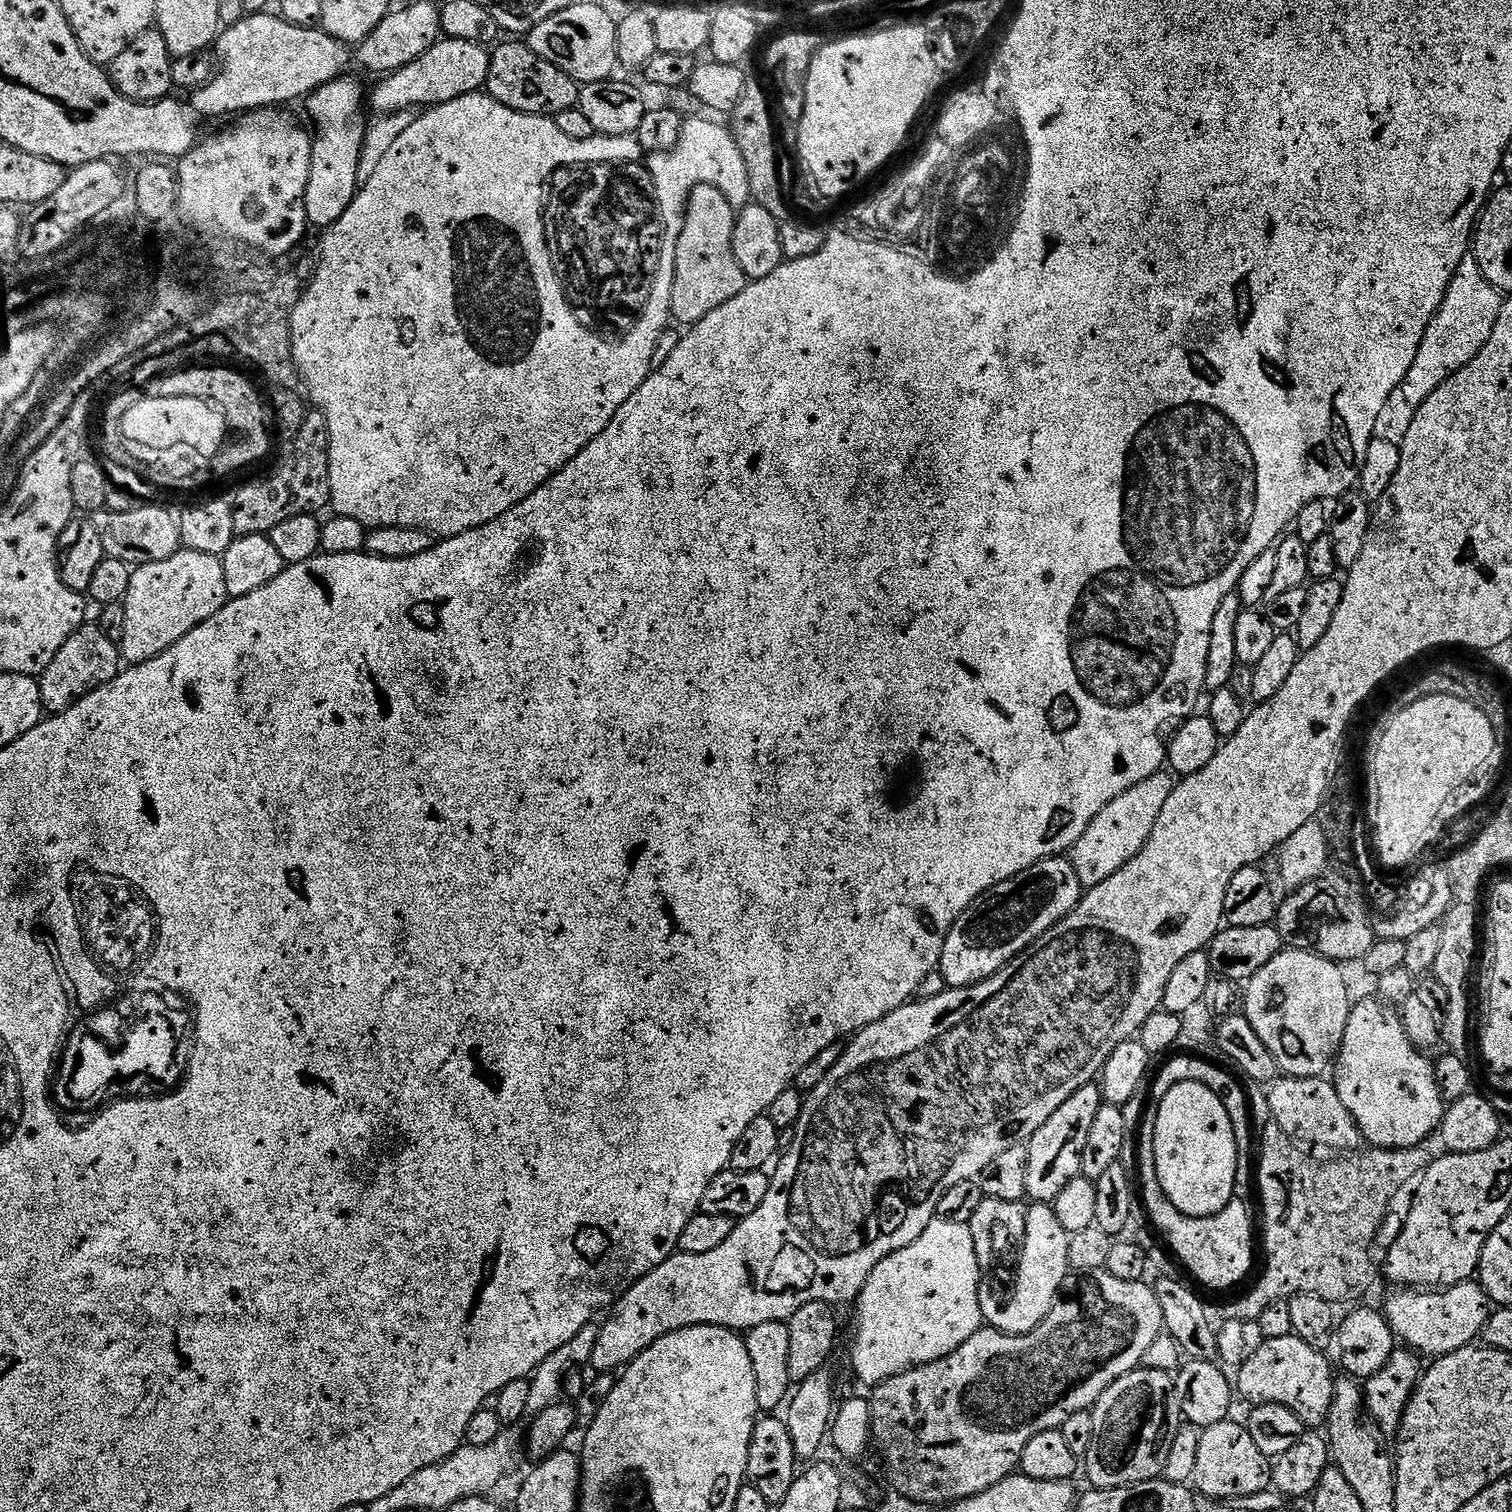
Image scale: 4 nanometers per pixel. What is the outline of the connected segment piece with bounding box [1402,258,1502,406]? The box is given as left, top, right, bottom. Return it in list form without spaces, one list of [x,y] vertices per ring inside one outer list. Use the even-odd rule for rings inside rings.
[[[1465,258],[1461,261],[1460,267],[1456,269],[1456,273],[1448,283],[1448,289],[1439,310],[1434,313],[1428,329],[1424,332],[1418,354],[1404,379],[1402,393],[1404,392],[1405,398],[1412,403],[1412,406],[1419,406],[1423,400],[1430,398],[1430,394],[1434,394],[1439,384],[1444,384],[1448,377],[1453,376],[1456,372],[1461,372],[1484,349],[1484,343],[1492,336],[1496,320],[1500,317],[1501,307],[1502,293],[1480,273],[1480,267],[1477,266],[1475,259]]]

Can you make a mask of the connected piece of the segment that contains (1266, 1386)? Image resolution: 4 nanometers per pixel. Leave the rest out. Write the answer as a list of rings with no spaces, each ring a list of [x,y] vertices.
[[[1293,1334],[1276,1338],[1276,1344],[1269,1344],[1267,1340],[1264,1342],[1268,1348],[1264,1348],[1264,1352],[1260,1352],[1252,1364],[1245,1361],[1248,1368],[1239,1365],[1244,1371],[1244,1390],[1239,1395],[1252,1392],[1252,1402],[1281,1404],[1294,1410],[1294,1414],[1298,1414],[1305,1425],[1323,1425],[1334,1387],[1334,1375],[1326,1358],[1328,1356],[1323,1351],[1311,1348]]]

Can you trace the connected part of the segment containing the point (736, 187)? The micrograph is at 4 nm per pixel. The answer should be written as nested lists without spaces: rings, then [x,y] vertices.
[[[703,115],[685,117],[675,147],[649,153],[645,159],[644,166],[652,178],[653,197],[663,216],[677,219],[692,189],[699,184],[721,190],[732,209],[738,212],[751,201],[746,164],[729,127],[707,118]]]

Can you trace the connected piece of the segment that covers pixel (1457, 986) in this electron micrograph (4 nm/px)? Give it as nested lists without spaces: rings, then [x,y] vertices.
[[[1457,899],[1454,910],[1446,917],[1446,923],[1439,929],[1441,949],[1438,950],[1434,967],[1434,976],[1439,981],[1442,992],[1450,992],[1450,999],[1446,1001],[1442,1010],[1442,1040],[1448,1043],[1449,1049],[1460,1050],[1468,1040],[1468,967],[1472,964],[1472,951],[1478,944],[1478,924],[1476,928],[1476,900],[1466,901]]]

